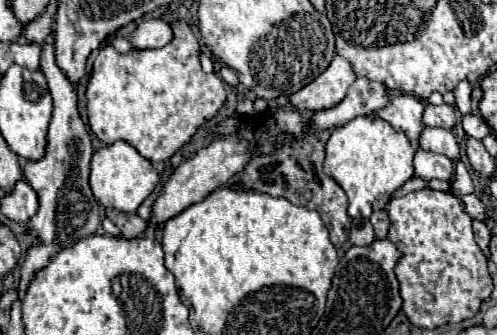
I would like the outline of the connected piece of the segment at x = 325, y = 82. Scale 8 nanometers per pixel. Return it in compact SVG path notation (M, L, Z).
M335 56L329 68L313 82L303 86L299 92L291 94L289 102L297 112L305 112L305 110L317 112L317 110L333 108L345 98L347 88L351 86L353 80L355 74L351 64L345 58Z

